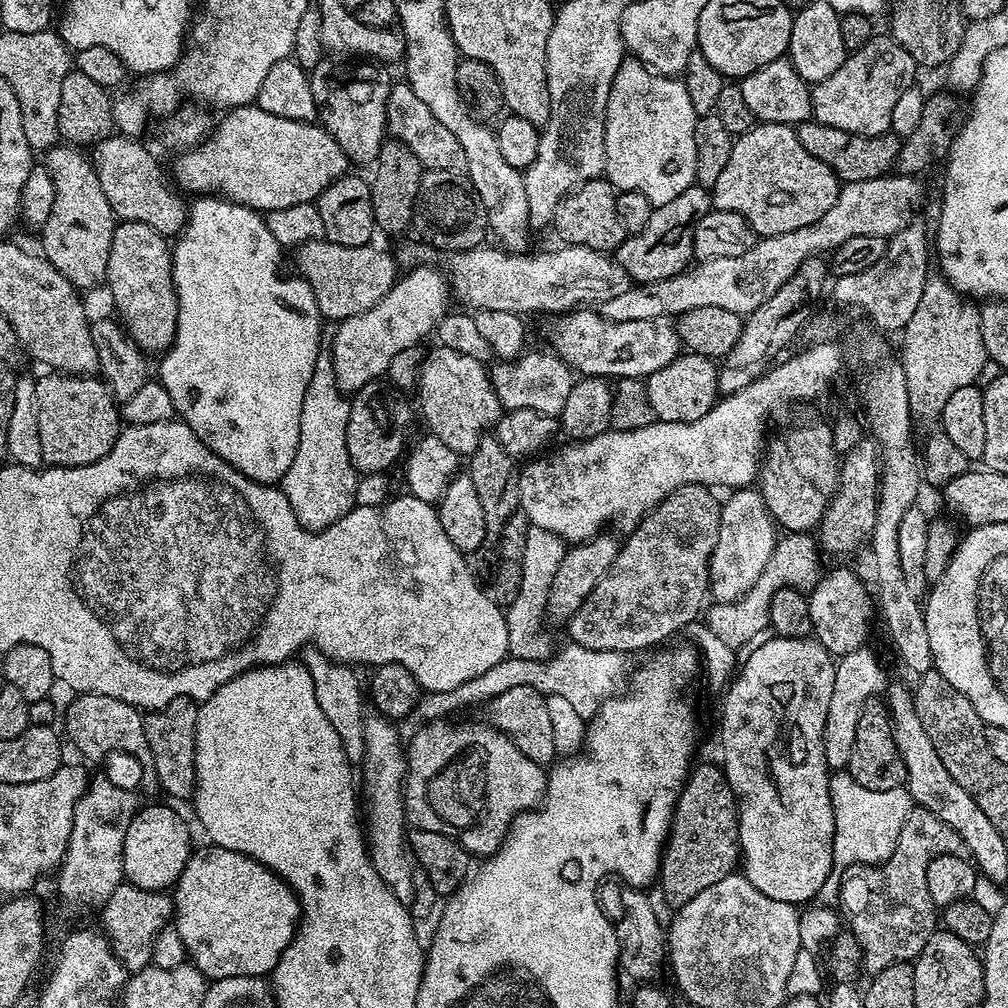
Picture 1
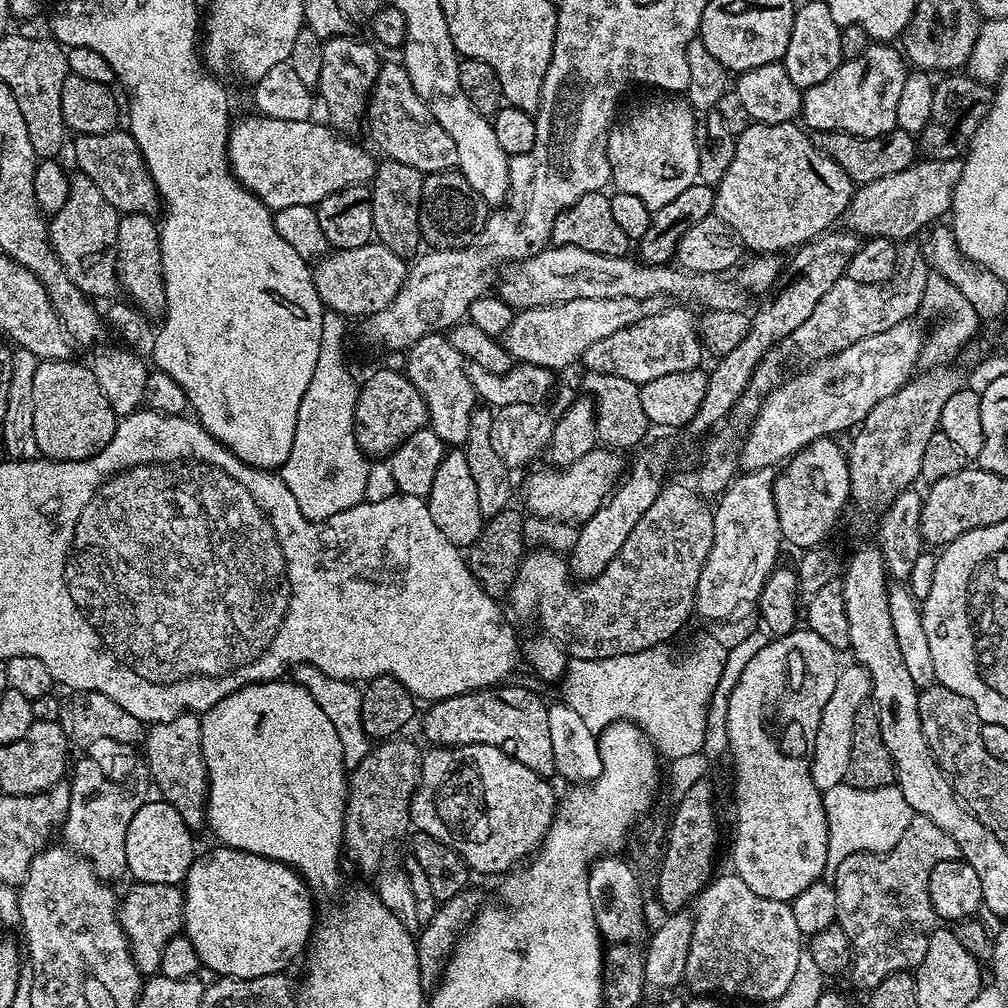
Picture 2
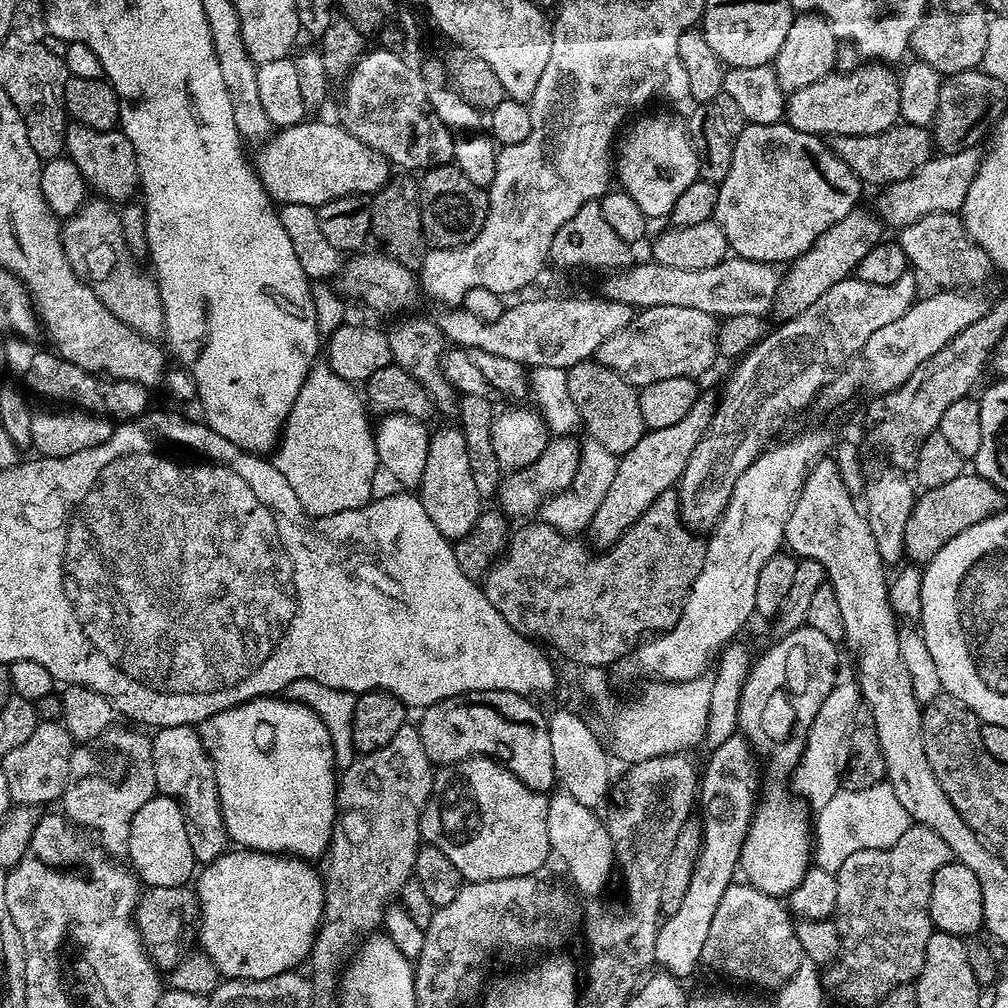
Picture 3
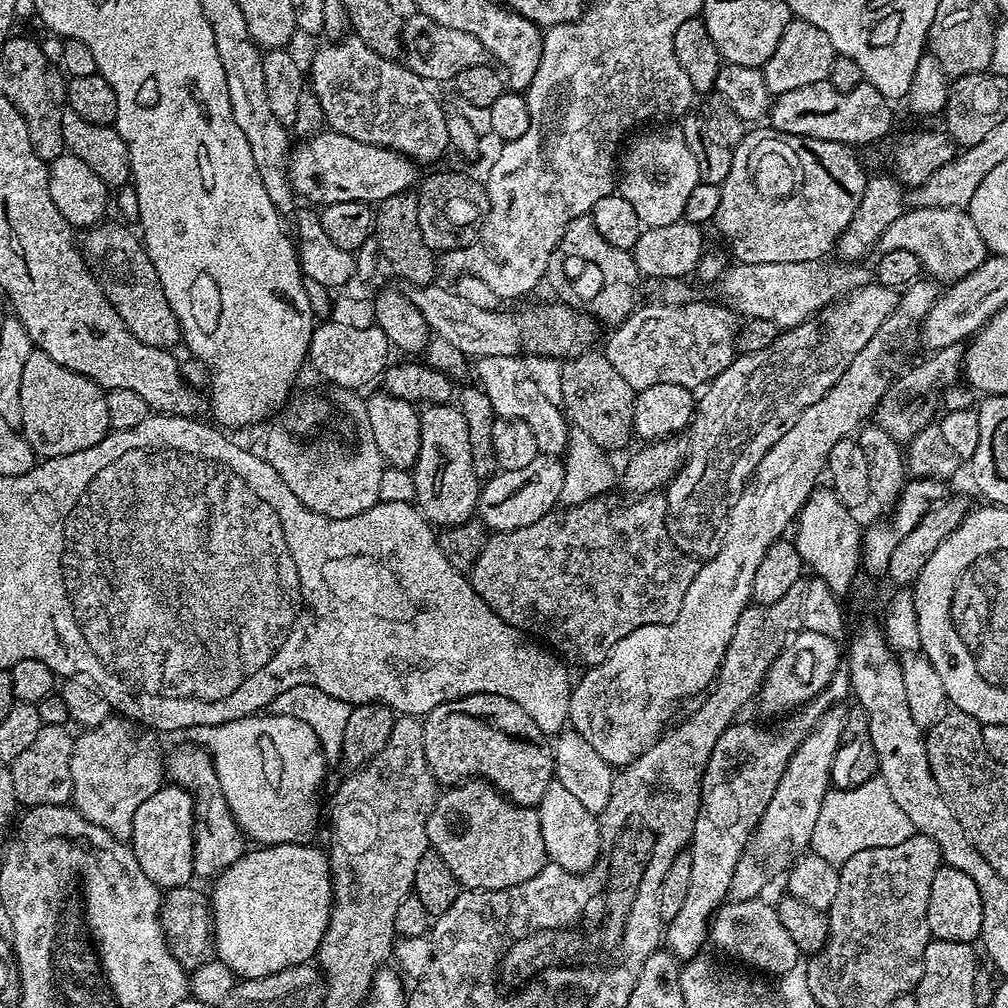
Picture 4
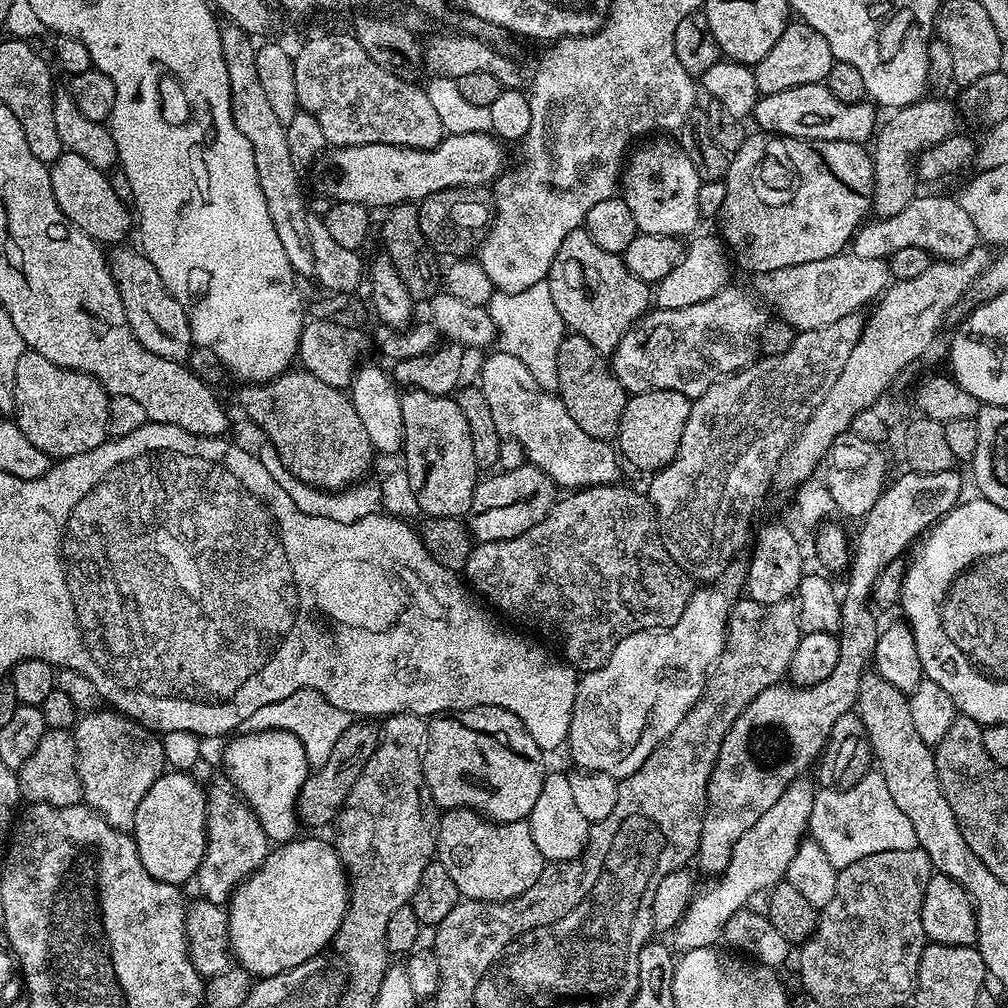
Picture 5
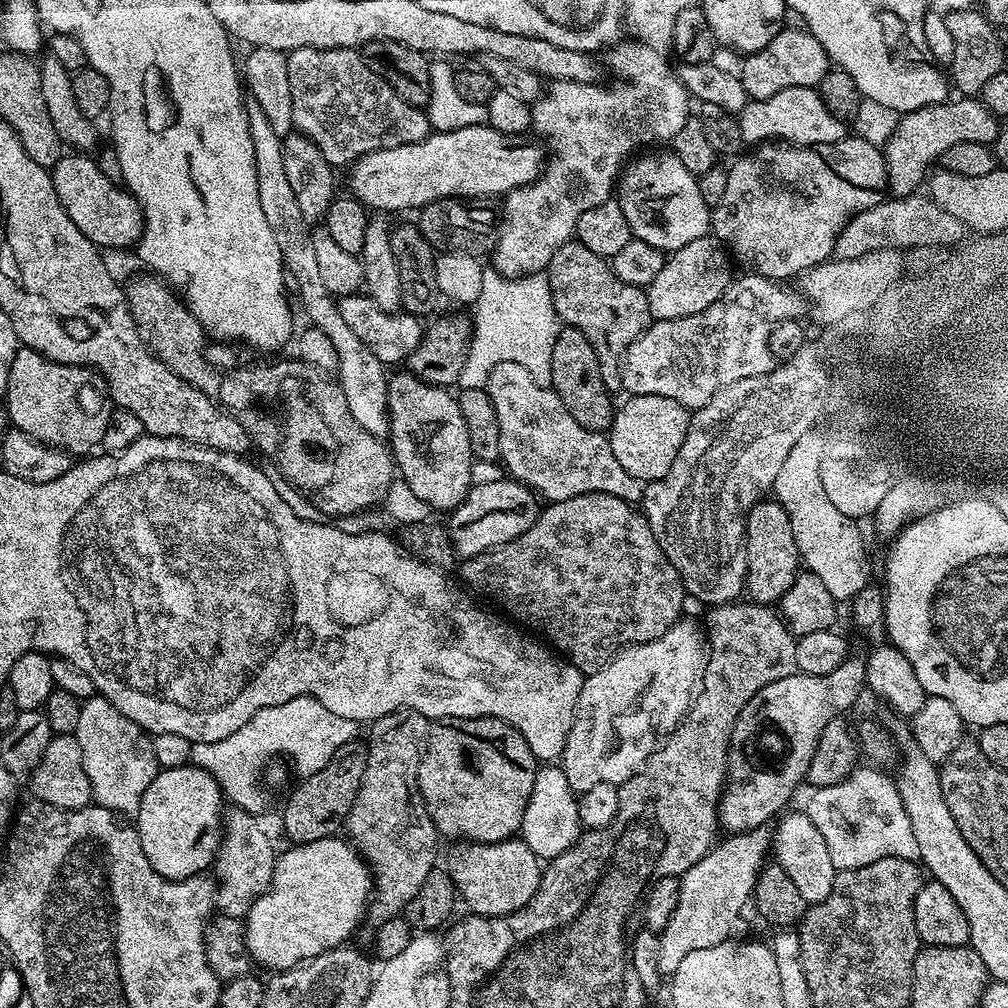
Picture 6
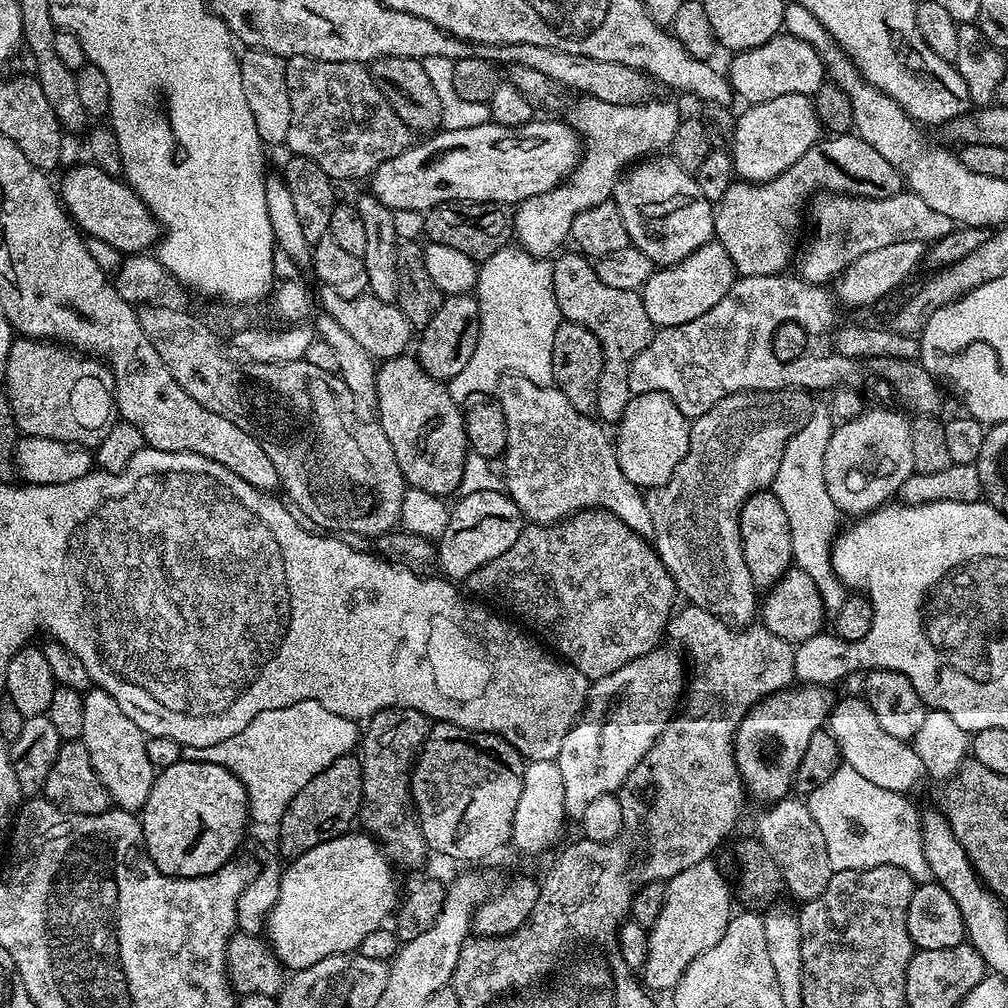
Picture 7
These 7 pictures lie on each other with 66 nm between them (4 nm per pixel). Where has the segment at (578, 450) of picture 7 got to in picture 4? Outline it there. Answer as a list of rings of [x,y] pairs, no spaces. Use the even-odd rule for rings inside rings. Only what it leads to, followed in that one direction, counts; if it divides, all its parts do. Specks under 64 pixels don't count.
[[[482,356],[475,361],[478,386],[490,398],[490,406],[494,406],[497,417],[501,420],[524,423],[534,436],[539,451],[553,458],[559,457],[567,446],[570,429],[569,421],[562,411],[561,405],[550,402],[538,386],[534,386],[534,378],[530,378],[528,365],[520,356]]]

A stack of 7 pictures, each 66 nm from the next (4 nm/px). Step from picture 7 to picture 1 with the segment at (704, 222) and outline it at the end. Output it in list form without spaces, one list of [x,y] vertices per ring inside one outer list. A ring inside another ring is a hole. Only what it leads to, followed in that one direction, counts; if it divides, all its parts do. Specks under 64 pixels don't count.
[[[625,58],[620,64],[618,74],[614,76],[614,82],[610,86],[610,98],[606,106],[606,118],[604,119],[604,176],[613,188],[622,192],[641,192],[650,198],[653,206],[659,206],[670,202],[670,198],[678,198],[682,190],[693,187],[696,178],[696,155],[694,154],[694,130],[697,122],[694,105],[690,102],[690,90],[686,90],[683,79],[674,76],[665,76],[664,73],[655,71],[635,58]]]

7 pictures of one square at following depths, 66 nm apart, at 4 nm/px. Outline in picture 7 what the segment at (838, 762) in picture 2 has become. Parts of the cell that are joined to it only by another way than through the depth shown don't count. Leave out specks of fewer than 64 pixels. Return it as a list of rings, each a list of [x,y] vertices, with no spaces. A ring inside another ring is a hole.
[[[709,858],[690,866],[690,870],[671,873],[667,881],[668,892],[663,893],[664,905],[648,932],[648,961],[644,964],[642,975],[645,989],[653,993],[667,993],[675,989],[686,966],[690,966],[698,954],[710,950],[710,946],[717,944],[722,934],[726,934],[726,926],[734,915],[734,888],[728,885],[727,878],[720,873],[714,861]]]

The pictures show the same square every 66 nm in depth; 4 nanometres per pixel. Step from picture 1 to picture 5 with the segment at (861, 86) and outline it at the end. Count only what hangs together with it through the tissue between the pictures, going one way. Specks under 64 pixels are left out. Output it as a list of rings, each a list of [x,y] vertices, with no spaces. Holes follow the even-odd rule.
[[[827,83],[794,86],[778,94],[761,96],[756,103],[754,121],[761,133],[793,136],[799,140],[841,140],[864,144],[873,139],[878,128],[877,109],[871,103],[847,104],[830,94]]]

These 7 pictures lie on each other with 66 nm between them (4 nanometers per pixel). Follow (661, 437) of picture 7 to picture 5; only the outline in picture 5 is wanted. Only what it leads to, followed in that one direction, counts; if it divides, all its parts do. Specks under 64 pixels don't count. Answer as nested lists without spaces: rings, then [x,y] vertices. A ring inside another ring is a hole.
[[[650,390],[629,395],[620,423],[619,455],[625,461],[628,459],[640,472],[659,472],[676,457],[691,409],[692,400],[678,390]]]

